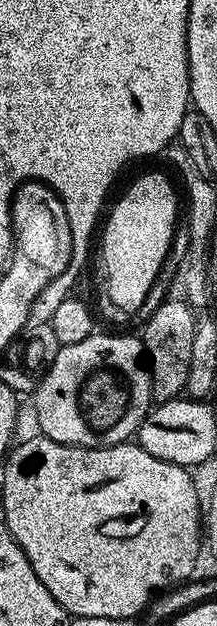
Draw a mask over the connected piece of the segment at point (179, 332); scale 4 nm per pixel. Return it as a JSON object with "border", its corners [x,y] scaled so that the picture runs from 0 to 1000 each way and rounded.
{"border":[[[770,479],[696,506],[677,511],[677,526],[650,530],[650,542],[659,554],[668,558],[673,573],[687,577],[687,586],[696,589],[696,623],[719,641],[747,642],[756,639],[802,639],[829,631],[862,618],[862,605],[871,604],[871,572],[889,567],[889,534],[899,532],[899,513],[908,510],[903,500],[880,500],[880,492],[843,479]]]}

